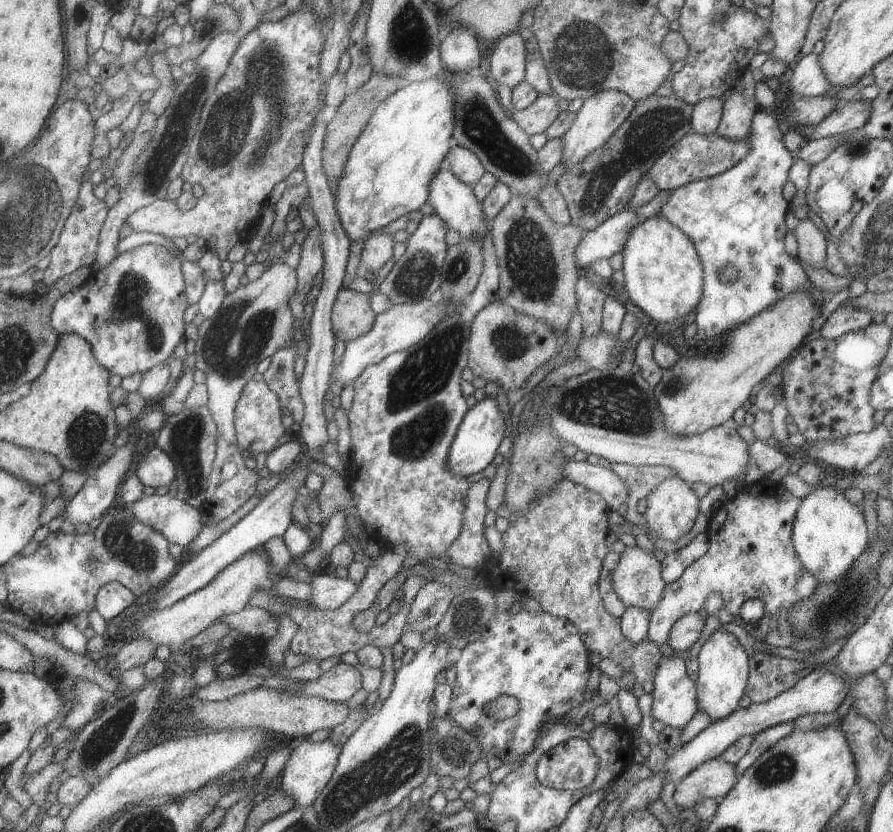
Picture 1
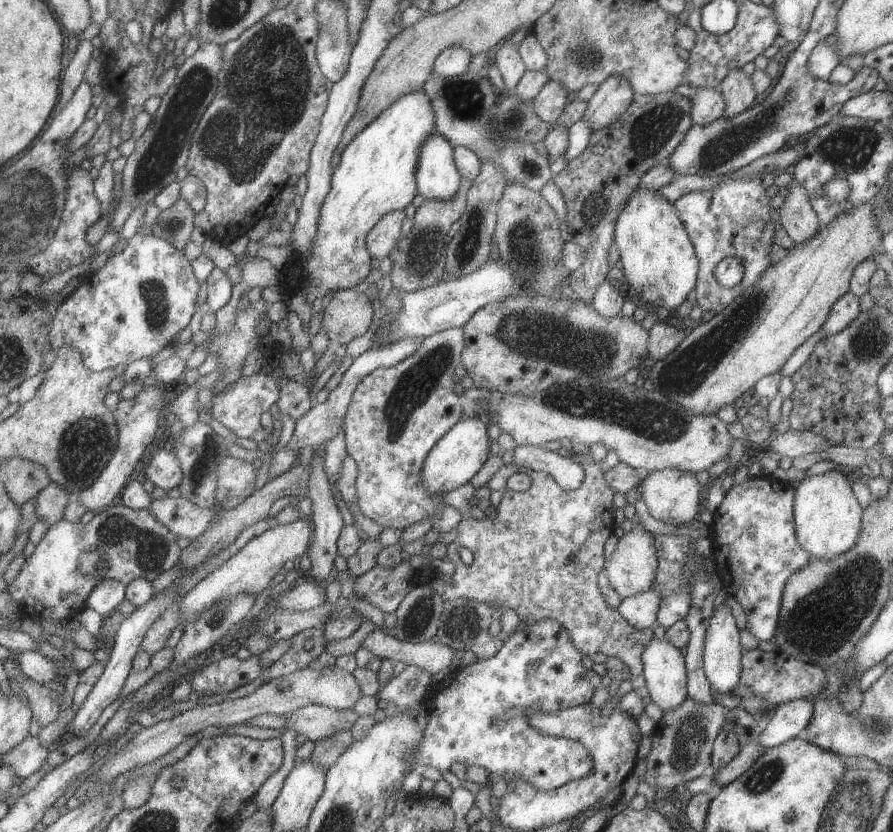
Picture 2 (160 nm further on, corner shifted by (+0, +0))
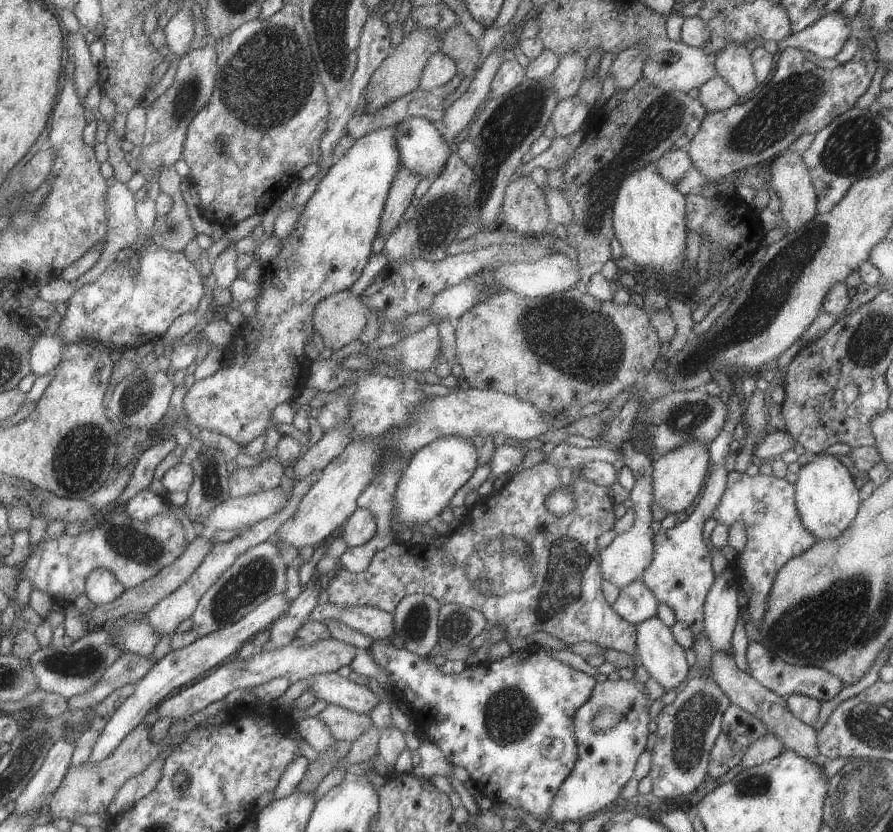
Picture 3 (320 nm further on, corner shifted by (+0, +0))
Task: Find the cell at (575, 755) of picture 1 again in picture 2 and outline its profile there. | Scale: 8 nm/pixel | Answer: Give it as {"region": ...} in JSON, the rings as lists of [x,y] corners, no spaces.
{"region":[[[541,619],[526,626],[523,632],[511,633],[492,657],[477,659],[473,664],[457,669],[455,678],[441,684],[431,682],[423,698],[428,721],[422,739],[416,746],[412,764],[433,766],[439,771],[454,763],[482,766],[490,774],[497,774],[507,783],[523,779],[541,792],[549,792],[573,779],[584,777],[592,770],[592,760],[585,747],[572,738],[551,736],[539,732],[528,723],[528,711],[554,713],[589,703],[594,689],[585,678],[581,666],[582,654],[571,644],[567,631],[558,623]]]}

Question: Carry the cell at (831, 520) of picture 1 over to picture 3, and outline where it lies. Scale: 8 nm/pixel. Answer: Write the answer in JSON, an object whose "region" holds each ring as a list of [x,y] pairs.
{"region":[[[819,453],[801,466],[797,476],[794,503],[803,526],[816,540],[835,538],[849,526],[860,505],[851,474],[837,455]]]}

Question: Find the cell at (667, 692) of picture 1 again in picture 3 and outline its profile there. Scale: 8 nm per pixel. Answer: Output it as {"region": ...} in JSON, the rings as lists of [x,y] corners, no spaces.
{"region":[[[657,615],[635,625],[636,653],[640,656],[641,665],[664,688],[664,692],[675,688],[685,680],[689,666],[685,661],[684,648],[673,638],[670,628],[665,626]]]}

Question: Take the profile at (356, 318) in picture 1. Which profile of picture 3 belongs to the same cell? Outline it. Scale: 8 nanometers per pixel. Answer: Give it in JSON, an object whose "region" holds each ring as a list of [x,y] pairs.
{"region":[[[349,289],[319,299],[312,314],[312,327],[331,352],[349,346],[367,324],[368,310]]]}

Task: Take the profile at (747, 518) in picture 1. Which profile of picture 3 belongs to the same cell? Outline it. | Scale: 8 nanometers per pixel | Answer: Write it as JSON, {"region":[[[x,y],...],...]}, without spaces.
{"region":[[[730,471],[726,474],[726,485],[713,509],[712,518],[728,527],[737,520],[743,522],[746,543],[743,553],[737,554],[733,563],[736,571],[741,570],[743,582],[746,580],[751,584],[752,593],[745,608],[749,618],[759,628],[775,573],[784,562],[809,549],[816,541],[799,518],[794,503],[794,484],[773,474],[747,476],[745,473]]]}

